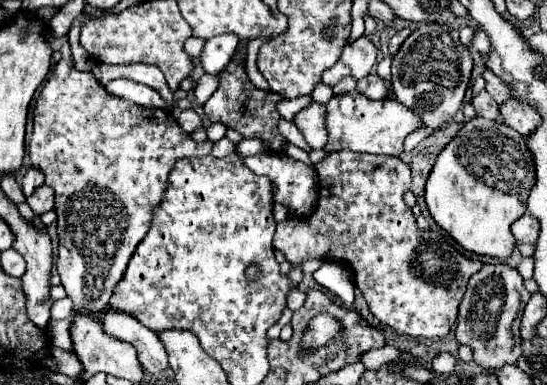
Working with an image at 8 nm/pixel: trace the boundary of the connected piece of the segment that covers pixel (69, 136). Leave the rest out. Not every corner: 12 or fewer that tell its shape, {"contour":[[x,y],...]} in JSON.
{"contour":[[62,58],[30,162],[56,192],[56,266],[100,316],[176,158],[170,112],[108,94]]}

